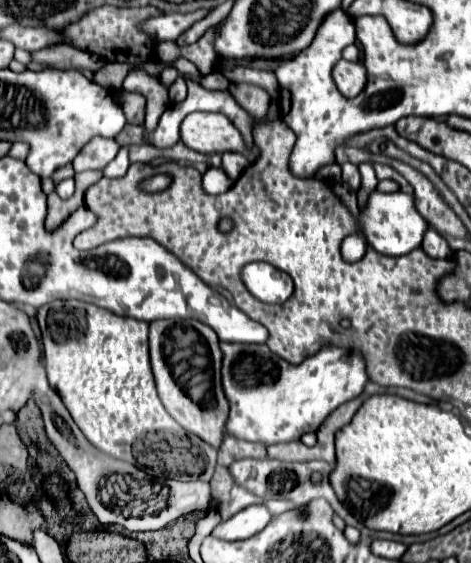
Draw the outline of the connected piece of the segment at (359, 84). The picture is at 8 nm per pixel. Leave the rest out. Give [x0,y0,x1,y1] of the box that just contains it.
[333,59,367,97]

